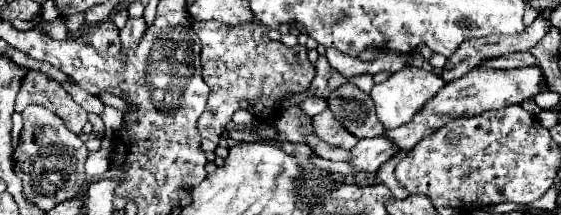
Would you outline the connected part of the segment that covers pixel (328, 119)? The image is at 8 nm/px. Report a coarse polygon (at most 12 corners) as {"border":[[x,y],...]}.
{"border":[[331,110],[313,116],[313,132],[331,146],[359,142],[335,122]]}

